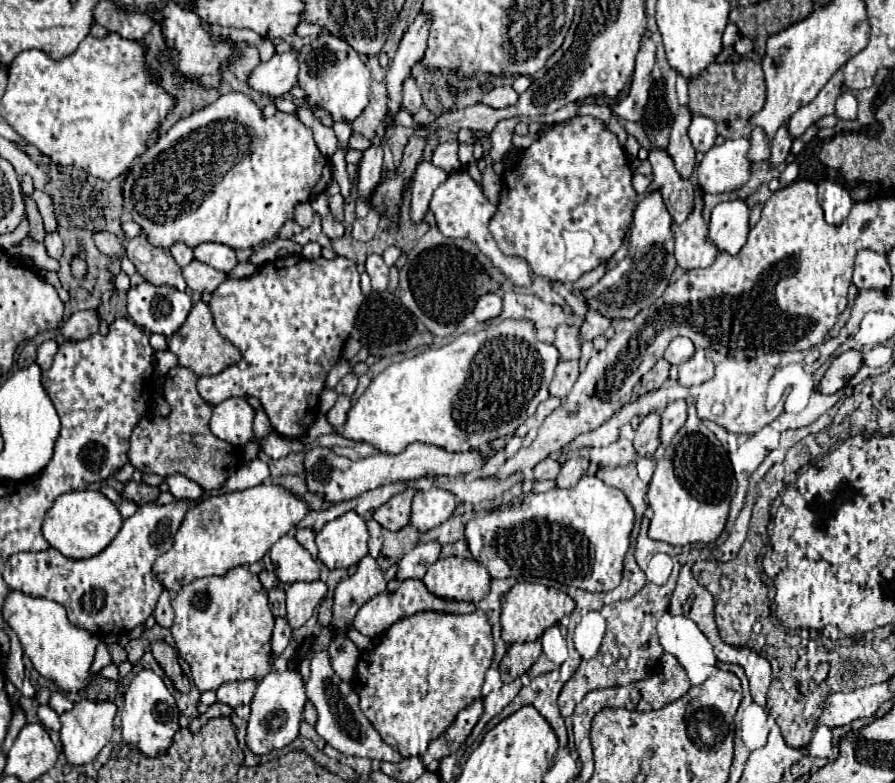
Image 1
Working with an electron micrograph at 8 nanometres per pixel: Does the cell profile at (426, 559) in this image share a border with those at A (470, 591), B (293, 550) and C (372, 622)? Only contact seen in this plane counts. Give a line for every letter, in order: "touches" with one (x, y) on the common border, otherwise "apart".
A: touches (427, 568)
B: apart
C: touches (412, 578)

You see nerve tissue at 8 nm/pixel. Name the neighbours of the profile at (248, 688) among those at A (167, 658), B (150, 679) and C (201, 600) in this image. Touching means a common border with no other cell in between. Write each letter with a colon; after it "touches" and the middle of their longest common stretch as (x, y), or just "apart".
A: apart
B: apart
C: touches (238, 680)

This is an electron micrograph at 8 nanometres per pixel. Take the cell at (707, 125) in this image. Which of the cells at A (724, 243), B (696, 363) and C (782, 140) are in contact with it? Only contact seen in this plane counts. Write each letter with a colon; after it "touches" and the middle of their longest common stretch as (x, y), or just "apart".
A: apart
B: apart
C: apart

